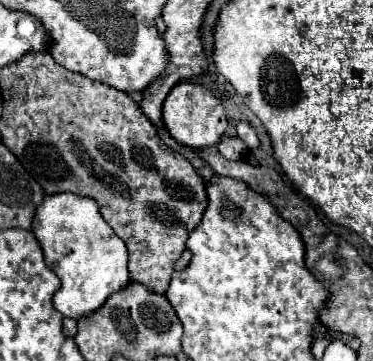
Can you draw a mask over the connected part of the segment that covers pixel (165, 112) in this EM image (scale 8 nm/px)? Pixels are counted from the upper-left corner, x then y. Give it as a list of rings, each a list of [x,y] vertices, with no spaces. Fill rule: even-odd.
[[[178,82],[170,90],[166,100],[162,102],[162,122],[168,130],[168,134],[180,146],[188,146],[188,148],[216,146],[228,126],[226,110],[218,102],[218,98],[208,88],[204,88],[200,84],[192,84],[192,82]]]

